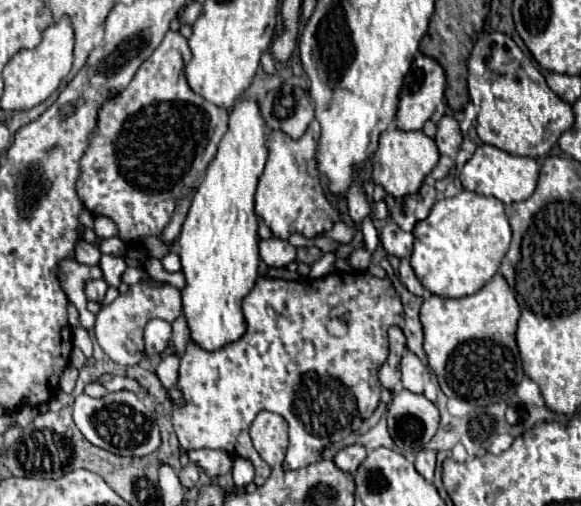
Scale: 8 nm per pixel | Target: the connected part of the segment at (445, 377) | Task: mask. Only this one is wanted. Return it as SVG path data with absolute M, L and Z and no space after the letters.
M494 274L476 294L442 298L432 294L420 308L424 350L446 396L464 398L476 406L510 400L522 382L522 360L516 348L520 306L502 274Z

